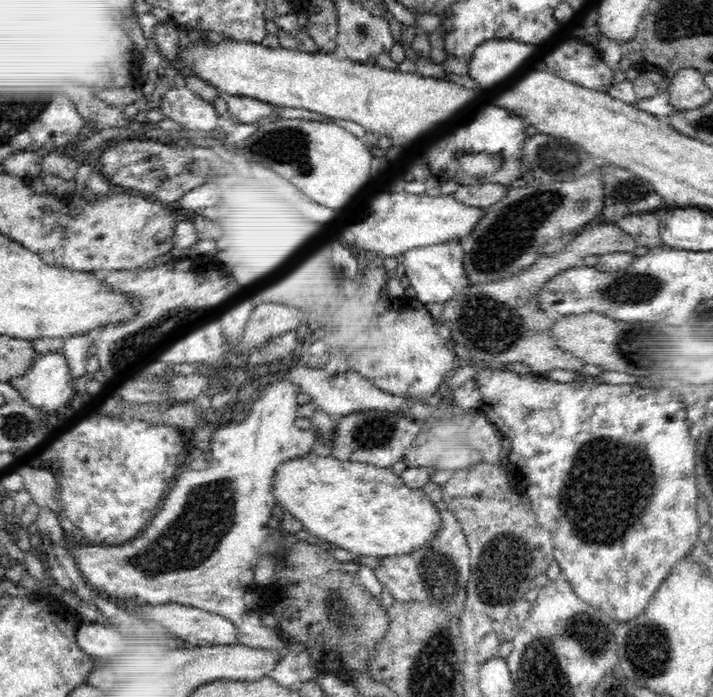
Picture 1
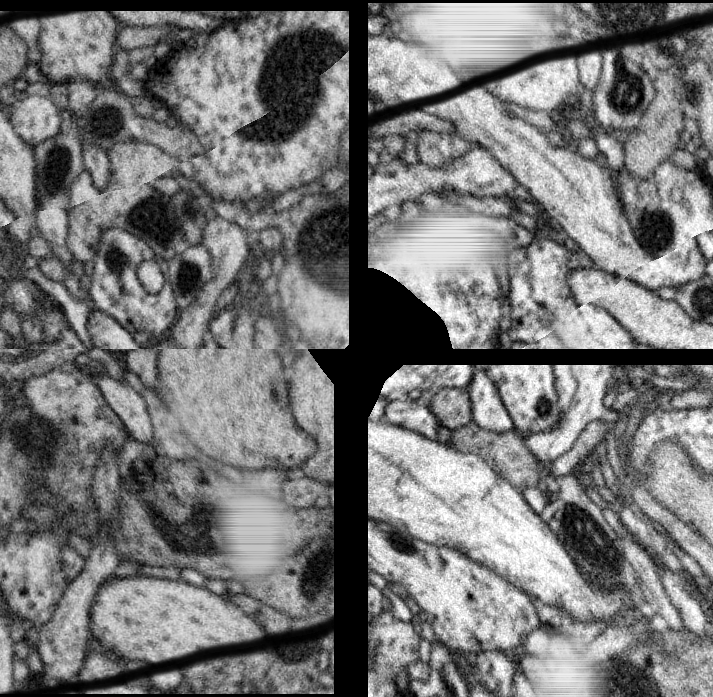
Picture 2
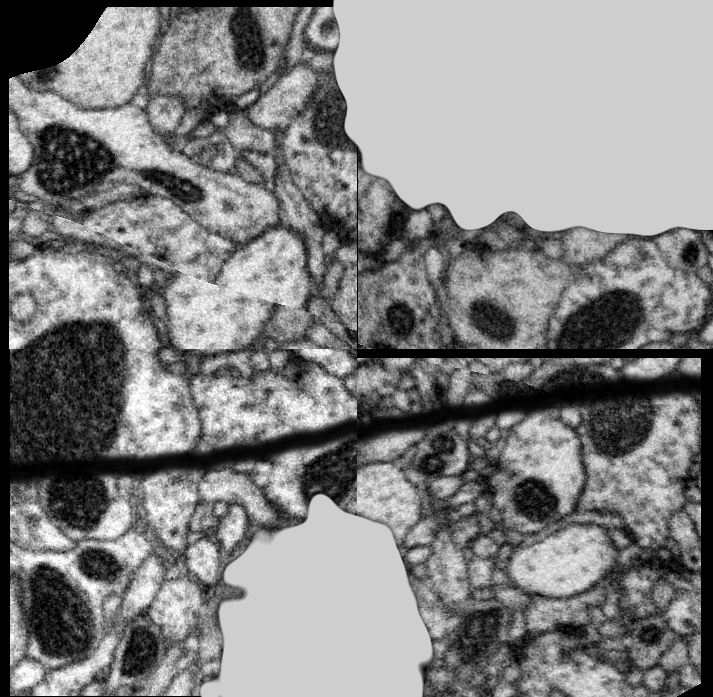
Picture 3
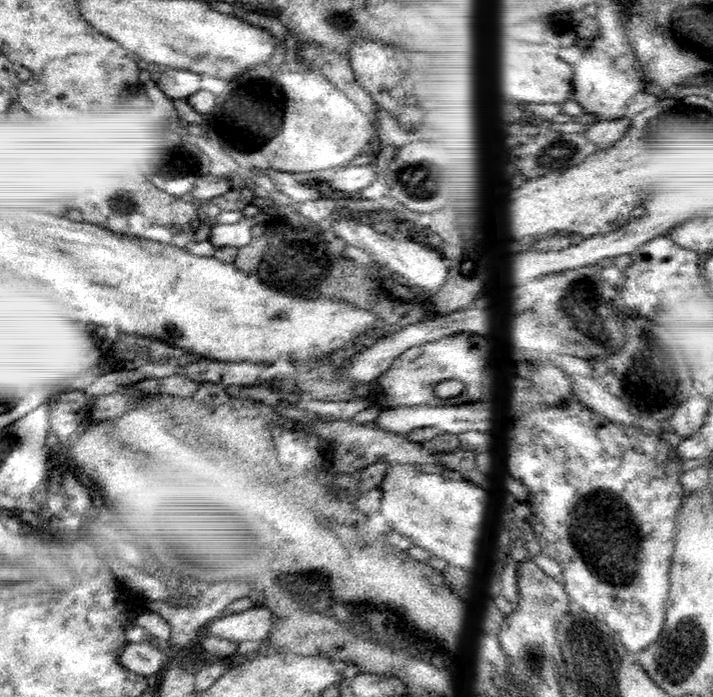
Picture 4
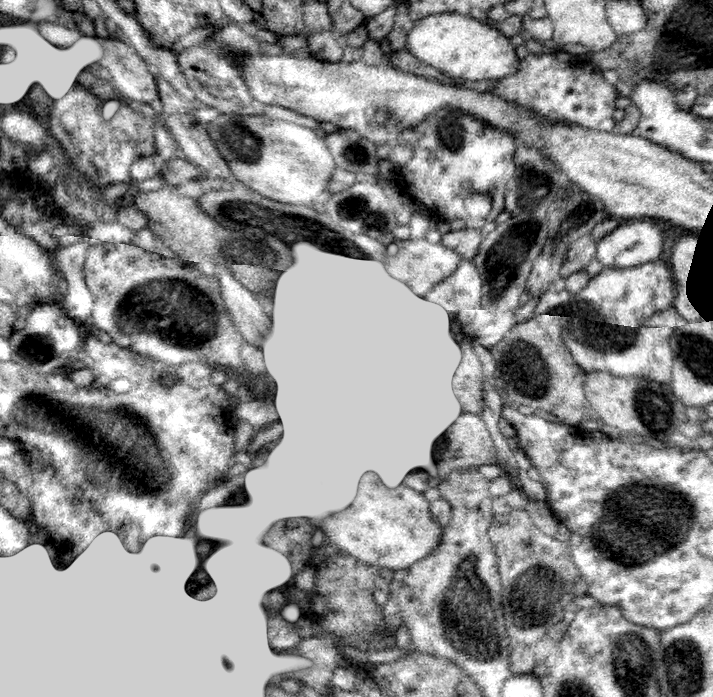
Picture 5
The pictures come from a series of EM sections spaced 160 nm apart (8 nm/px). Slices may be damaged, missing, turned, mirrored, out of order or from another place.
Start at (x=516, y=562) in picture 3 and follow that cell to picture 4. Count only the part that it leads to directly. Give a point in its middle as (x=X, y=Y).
(x=525, y=72)

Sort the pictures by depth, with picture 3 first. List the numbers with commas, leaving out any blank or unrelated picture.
3, 5, 1, 2, 4

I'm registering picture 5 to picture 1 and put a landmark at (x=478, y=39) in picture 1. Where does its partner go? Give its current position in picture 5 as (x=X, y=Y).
(x=434, y=19)

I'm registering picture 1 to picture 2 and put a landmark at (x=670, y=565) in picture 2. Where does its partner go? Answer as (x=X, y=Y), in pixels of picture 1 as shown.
(x=194, y=379)

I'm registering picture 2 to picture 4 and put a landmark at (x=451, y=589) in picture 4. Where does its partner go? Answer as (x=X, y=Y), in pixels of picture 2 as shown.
(x=251, y=589)

